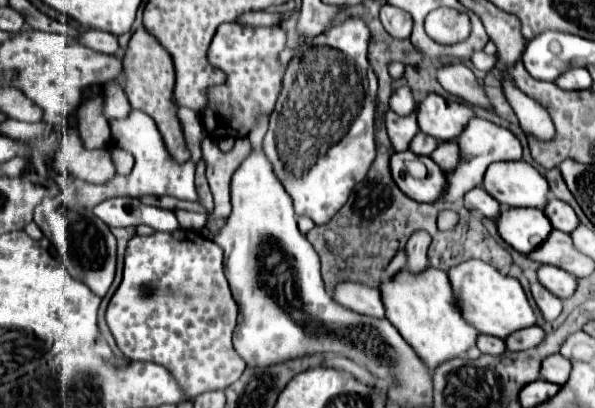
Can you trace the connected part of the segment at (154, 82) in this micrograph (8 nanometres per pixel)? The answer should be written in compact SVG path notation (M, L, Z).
M143 26L137 28L137 32L131 36L129 46L125 50L123 78L125 78L123 88L125 88L125 94L129 98L131 108L149 114L155 120L155 124L157 124L157 128L159 128L159 132L165 140L167 150L171 152L171 156L177 162L187 162L191 158L191 152L187 148L183 126L181 126L181 120L177 118L177 104L175 104L175 98L173 98L173 88L175 88L173 58L159 44L159 40L155 36L151 36Z

